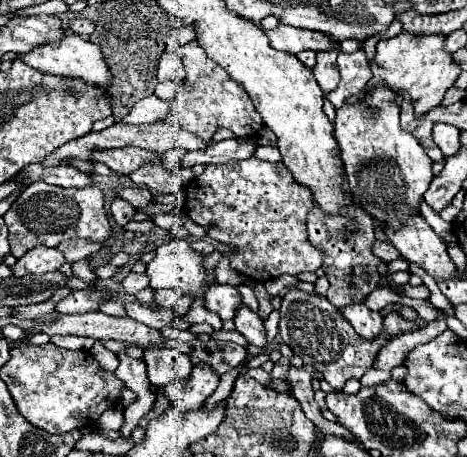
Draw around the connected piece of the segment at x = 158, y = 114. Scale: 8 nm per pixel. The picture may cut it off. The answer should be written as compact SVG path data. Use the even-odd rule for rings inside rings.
M148 95L140 99L132 111L122 119L122 123L132 123L132 125L142 125L142 123L156 123L162 121L170 111L170 101L164 101L156 95Z

